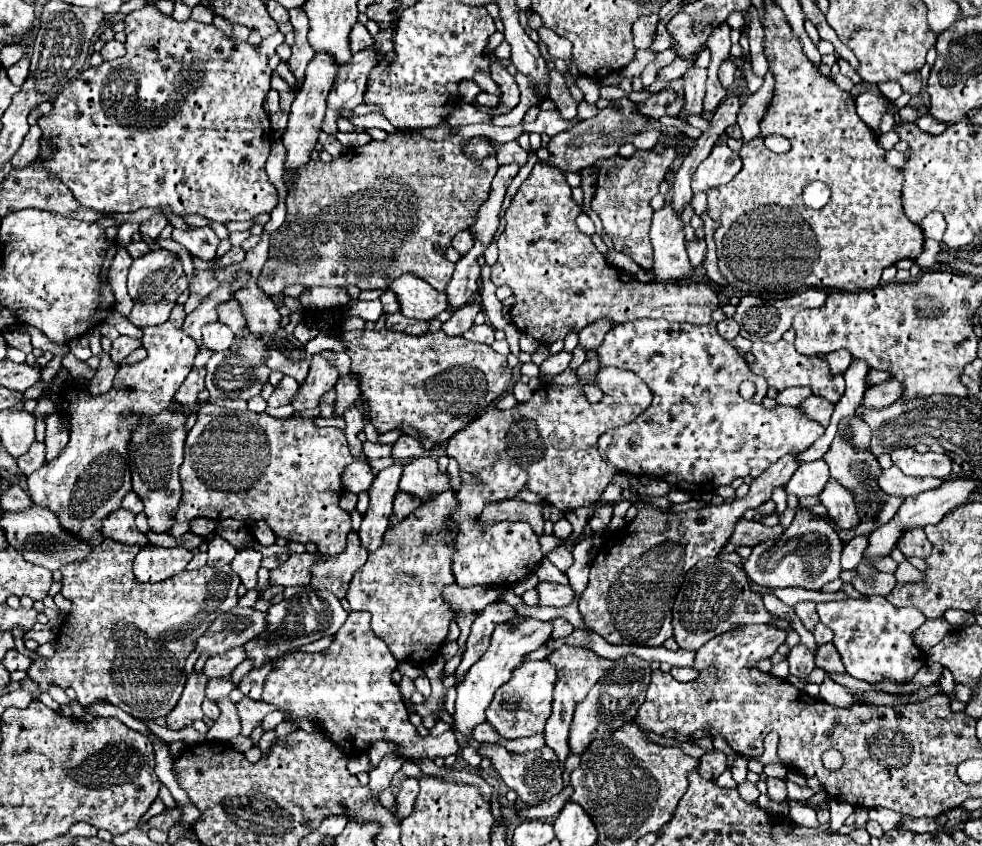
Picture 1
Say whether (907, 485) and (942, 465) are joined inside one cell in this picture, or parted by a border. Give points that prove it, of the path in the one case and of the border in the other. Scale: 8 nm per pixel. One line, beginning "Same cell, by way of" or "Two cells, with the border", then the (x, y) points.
Two cells, with the border (893, 465), (900, 468), (900, 470), (902, 470), (902, 472), (907, 475), (943, 478), (945, 481)

